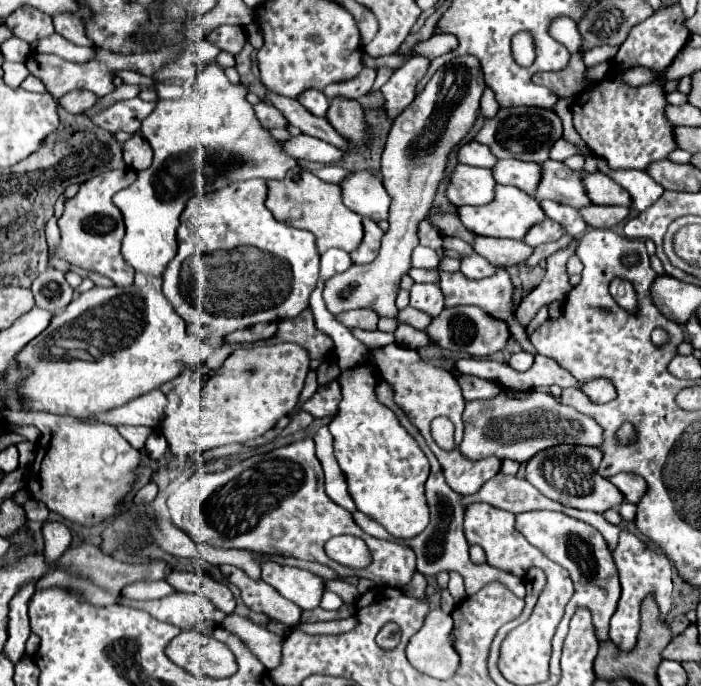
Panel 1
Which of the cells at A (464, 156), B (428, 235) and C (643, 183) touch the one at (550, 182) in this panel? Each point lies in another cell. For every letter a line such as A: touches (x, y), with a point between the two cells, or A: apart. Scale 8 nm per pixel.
A: apart
B: apart
C: apart

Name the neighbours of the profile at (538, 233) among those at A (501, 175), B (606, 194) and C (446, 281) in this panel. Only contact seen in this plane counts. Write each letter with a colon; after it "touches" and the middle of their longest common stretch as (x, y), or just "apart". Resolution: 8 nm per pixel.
A: apart
B: apart
C: apart

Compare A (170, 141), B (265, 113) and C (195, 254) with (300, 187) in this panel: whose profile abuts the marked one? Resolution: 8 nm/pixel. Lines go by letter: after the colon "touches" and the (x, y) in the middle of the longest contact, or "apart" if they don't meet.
A: touches (283, 176)
B: apart
C: touches (285, 223)

